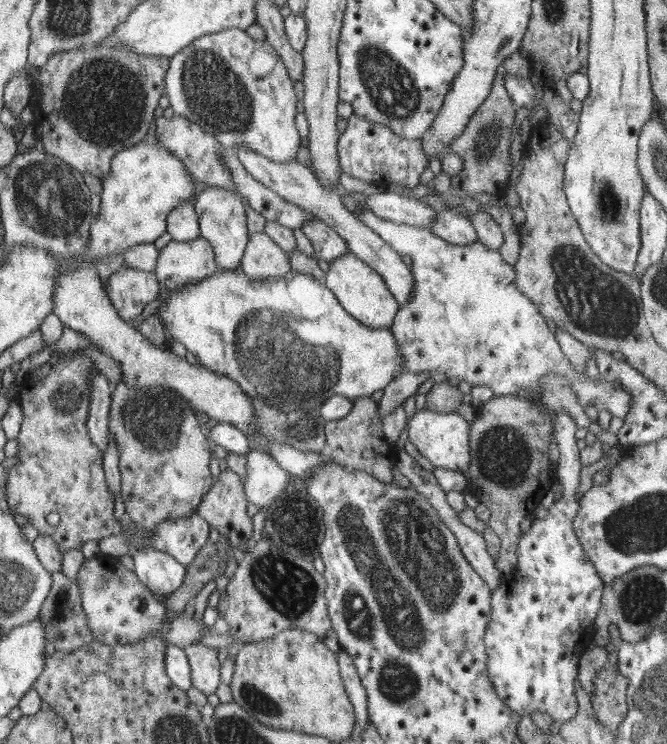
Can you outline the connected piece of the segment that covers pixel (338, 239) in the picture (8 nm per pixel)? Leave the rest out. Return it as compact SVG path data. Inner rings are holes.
M319 218L307 220L302 230L313 244L316 259L330 263L349 253L348 243L329 224Z

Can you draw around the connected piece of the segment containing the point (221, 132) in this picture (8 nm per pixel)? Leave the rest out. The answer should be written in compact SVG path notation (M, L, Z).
M232 28L196 38L190 46L172 57L165 93L171 100L174 114L199 123L208 134L219 139L224 147L237 150L238 146L246 145L267 156L272 162L290 164L297 162L296 150L300 144L300 136L294 124L298 98L290 78L278 51L270 43L255 40L246 31Z

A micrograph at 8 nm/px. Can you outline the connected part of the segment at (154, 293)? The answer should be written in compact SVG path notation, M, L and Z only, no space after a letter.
M122 265L120 270L110 275L106 286L116 310L125 321L130 321L144 312L146 304L159 297L161 283L155 271L144 272Z

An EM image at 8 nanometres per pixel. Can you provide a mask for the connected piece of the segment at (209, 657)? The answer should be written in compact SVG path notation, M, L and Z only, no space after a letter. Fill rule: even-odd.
M196 643L186 648L185 654L191 666L191 684L207 696L214 694L221 683L220 652Z

